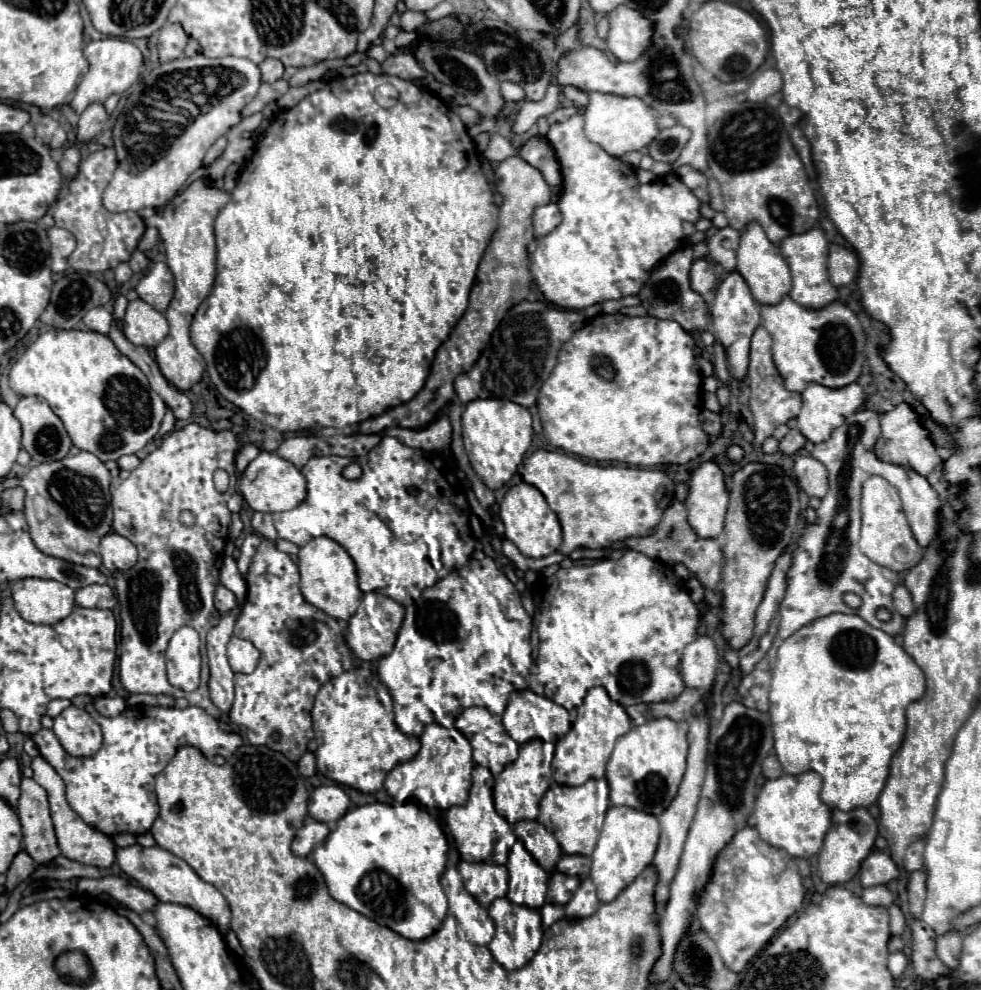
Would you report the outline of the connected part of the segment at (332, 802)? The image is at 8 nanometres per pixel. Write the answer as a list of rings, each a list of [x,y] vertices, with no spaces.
[[[339,784],[322,785],[312,791],[308,801],[308,813],[312,819],[322,823],[338,821],[348,811],[350,797],[340,789]]]

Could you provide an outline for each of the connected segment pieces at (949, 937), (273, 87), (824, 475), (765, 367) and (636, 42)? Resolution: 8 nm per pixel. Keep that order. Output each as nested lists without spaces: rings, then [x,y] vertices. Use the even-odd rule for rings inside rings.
[[[950,931],[950,933],[936,937],[936,953],[946,967],[952,967],[952,969],[958,967],[960,951],[962,951],[962,939],[956,931]]]
[[[278,79],[278,81],[274,81],[274,83],[262,83],[260,85],[260,89],[258,89],[258,95],[254,97],[254,101],[250,101],[250,105],[246,105],[244,109],[242,109],[242,119],[244,117],[248,117],[248,115],[252,115],[252,113],[258,113],[258,111],[262,111],[268,103],[272,103],[272,101],[278,101],[286,91],[288,91],[288,81],[284,81],[284,79]]]
[[[798,457],[794,462],[793,473],[806,495],[822,499],[828,493],[828,471],[814,457]]]
[[[758,327],[752,335],[752,347],[750,347],[750,371],[748,371],[748,383],[750,383],[750,411],[754,415],[754,441],[752,447],[760,449],[762,441],[774,433],[774,429],[780,423],[788,423],[790,419],[798,417],[802,407],[800,393],[790,393],[784,387],[784,381],[772,361],[772,337],[764,327]]]
[[[626,5],[610,11],[608,19],[610,29],[606,45],[610,53],[618,61],[636,61],[650,47],[652,21]]]

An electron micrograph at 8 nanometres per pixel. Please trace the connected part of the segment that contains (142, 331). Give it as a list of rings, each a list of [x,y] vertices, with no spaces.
[[[134,299],[126,307],[122,329],[130,343],[156,347],[168,335],[168,321],[162,313],[146,305],[142,299]]]

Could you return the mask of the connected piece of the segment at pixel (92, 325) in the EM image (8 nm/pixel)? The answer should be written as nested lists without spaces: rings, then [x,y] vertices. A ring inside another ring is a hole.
[[[94,307],[84,315],[84,325],[96,333],[108,333],[110,323],[112,323],[112,313],[108,313],[104,307]]]

